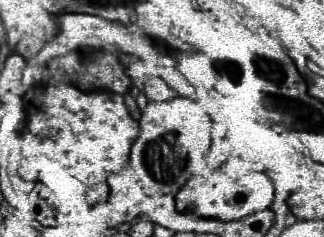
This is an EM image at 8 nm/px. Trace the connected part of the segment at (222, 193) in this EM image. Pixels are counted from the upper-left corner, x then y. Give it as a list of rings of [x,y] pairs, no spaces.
[[[235,158],[227,160],[219,170],[215,170],[209,178],[191,178],[183,190],[175,196],[177,210],[191,210],[203,218],[219,218],[219,220],[235,220],[247,214],[255,214],[259,210],[269,208],[273,202],[273,182],[267,174],[255,172],[247,162]]]

